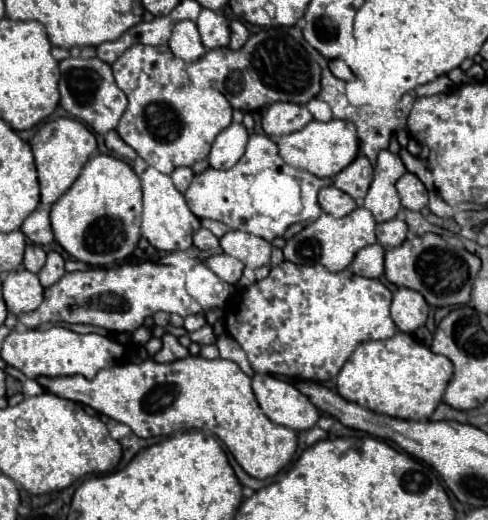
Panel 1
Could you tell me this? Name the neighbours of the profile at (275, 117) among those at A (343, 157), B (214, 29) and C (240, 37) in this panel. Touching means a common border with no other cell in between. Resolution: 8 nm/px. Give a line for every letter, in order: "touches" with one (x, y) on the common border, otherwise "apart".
A: touches (295, 131)
B: apart
C: apart

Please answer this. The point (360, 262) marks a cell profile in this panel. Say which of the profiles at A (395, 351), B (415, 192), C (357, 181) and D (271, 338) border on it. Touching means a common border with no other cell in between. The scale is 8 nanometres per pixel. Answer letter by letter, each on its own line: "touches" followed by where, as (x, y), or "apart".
A: apart
B: apart
C: apart
D: touches (358, 275)

